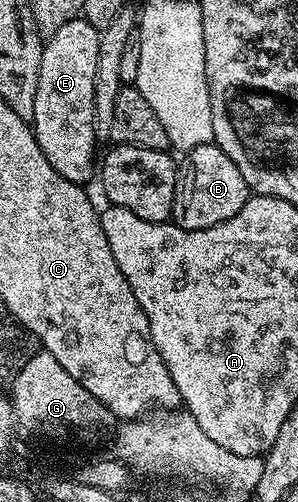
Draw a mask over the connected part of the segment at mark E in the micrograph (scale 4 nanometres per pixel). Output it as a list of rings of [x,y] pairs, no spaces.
[[[83,18],[66,22],[66,26],[54,30],[54,34],[43,41],[34,118],[30,123],[38,146],[42,146],[42,154],[46,154],[48,160],[88,160],[96,152],[94,74],[98,71],[99,41],[100,29],[90,26]]]

